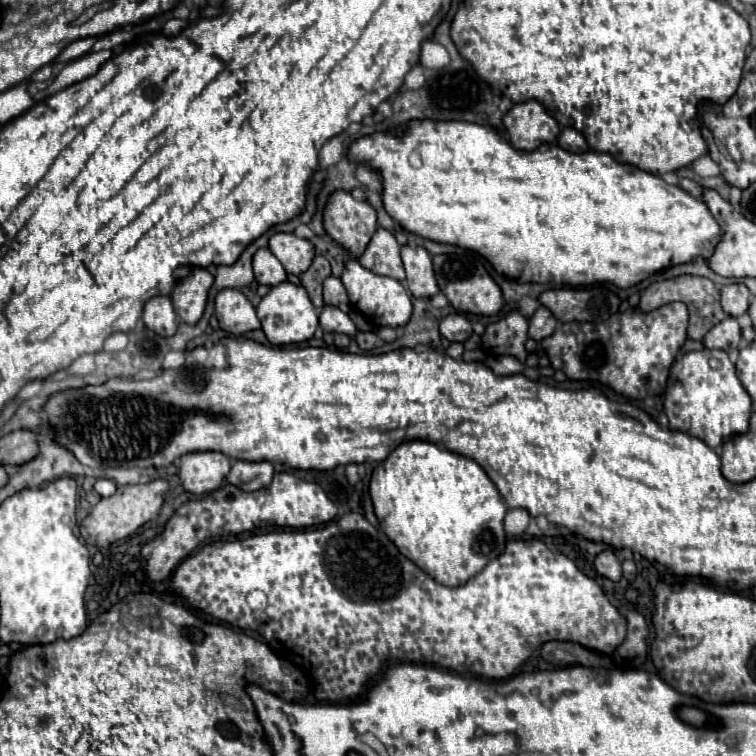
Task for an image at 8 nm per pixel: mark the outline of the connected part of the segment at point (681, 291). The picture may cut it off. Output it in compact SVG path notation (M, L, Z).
M681 275L681 277L675 277L675 279L665 279L665 281L651 283L641 293L639 309L641 311L655 311L657 307L663 307L663 305L673 303L673 301L681 301L681 303L687 305L687 309L689 309L689 331L687 331L687 335L689 335L689 339L695 339L695 341L701 341L703 335L713 325L717 325L721 319L727 317L723 313L721 305L719 305L719 291L717 291L717 287L709 279L693 277L693 275Z

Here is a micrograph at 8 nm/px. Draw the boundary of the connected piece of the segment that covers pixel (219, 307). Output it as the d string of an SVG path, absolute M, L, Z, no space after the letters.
M225 289L215 297L215 315L221 329L231 335L243 335L261 327L255 307L237 289Z

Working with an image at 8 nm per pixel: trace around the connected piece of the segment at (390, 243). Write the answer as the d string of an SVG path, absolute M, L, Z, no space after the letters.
M379 227L367 245L365 253L361 255L359 263L371 269L377 275L387 275L397 281L405 281L405 267L401 261L401 247L395 241L393 233Z

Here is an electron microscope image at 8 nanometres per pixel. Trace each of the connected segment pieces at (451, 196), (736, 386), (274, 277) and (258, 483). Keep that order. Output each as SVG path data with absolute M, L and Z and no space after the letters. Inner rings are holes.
M411 121L407 125L407 131L403 137L397 137L395 133L373 133L369 137L357 139L349 147L349 159L355 163L369 163L371 167L375 167L383 175L383 205L385 205L387 213L403 229L407 229L409 233L421 235L425 239L437 241L437 243L449 243L449 245L459 245L459 247L477 251L487 261L491 261L491 265L497 269L497 273L507 275L509 279L519 281L519 283L553 283L553 285L565 285L565 287L585 287L585 285L593 285L593 283L611 283L615 287L627 289L627 287L633 287L633 285L645 281L647 277L655 275L657 271L667 269L671 265L691 263L699 257L707 261L709 255L713 255L713 251L715 251L715 247L723 235L721 225L713 219L711 211L705 207L705 203L701 199L695 199L693 195L689 195L687 191L683 191L677 185L665 183L659 175L641 171L639 167L629 167L629 163L621 163L621 161L617 161L605 153L587 151L587 153L575 155L575 153L561 149L557 143L545 143L539 149L529 151L529 153L515 151L507 141L501 141L501 137L497 135L495 129L475 125L475 123ZM415 149L421 153L421 159L423 159L421 167L409 165L409 153Z
M695 350L681 355L669 369L665 415L671 429L685 431L709 447L717 447L729 437L749 431L751 397L743 389L735 373L735 365L729 361L725 351Z
M259 249L253 257L253 271L259 285L277 285L287 281L287 271L279 263L279 259L269 249Z
M233 461L233 467L227 475L227 481L241 491L257 491L271 483L273 479L273 465L269 461Z

